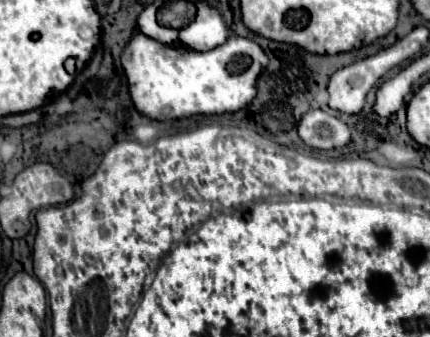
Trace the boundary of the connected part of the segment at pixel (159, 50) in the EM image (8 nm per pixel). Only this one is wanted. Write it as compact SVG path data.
M137 33L127 43L121 65L135 109L149 119L169 121L193 115L235 113L247 107L257 93L255 83L259 73L267 67L267 55L255 41L237 35L231 35L223 45L211 51L199 53L185 47L165 47Z

